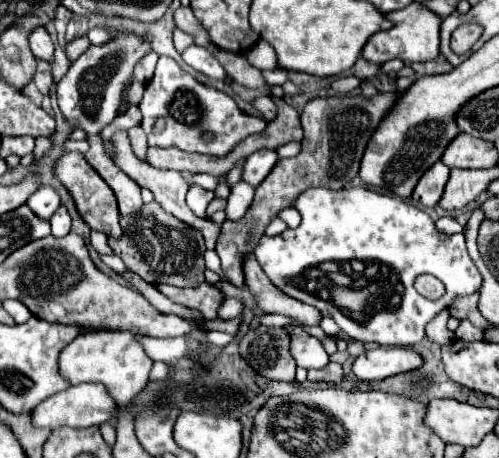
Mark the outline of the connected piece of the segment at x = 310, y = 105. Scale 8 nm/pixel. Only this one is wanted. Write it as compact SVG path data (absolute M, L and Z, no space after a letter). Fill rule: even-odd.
M400 91L392 93L376 93L374 97L364 95L336 95L336 97L320 97L306 103L302 111L302 151L292 159L280 159L278 165L270 171L270 175L256 187L254 203L248 213L238 221L226 221L222 225L222 235L216 243L216 253L222 263L222 273L226 275L228 283L234 287L244 287L244 273L242 273L242 257L254 251L258 239L262 237L270 219L284 207L290 207L296 195L300 195L308 187L330 187L340 189L352 177L358 175L360 159L364 149L390 111L396 105Z

